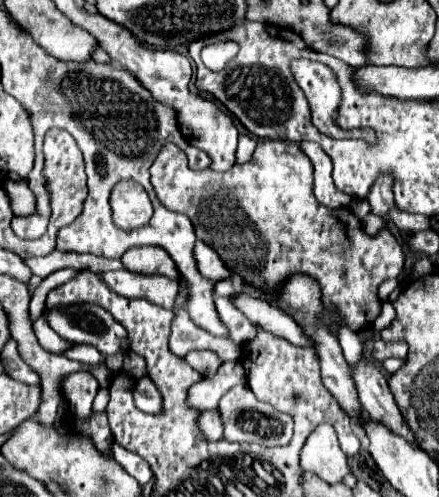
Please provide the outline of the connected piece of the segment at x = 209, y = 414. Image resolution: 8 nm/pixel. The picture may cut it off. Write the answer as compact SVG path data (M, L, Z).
M218 409L204 411L200 417L202 417L202 419L198 419L198 425L200 425L200 429L202 429L204 439L210 439L210 441L222 439L224 423L222 423L222 419L220 419L220 415L218 415Z

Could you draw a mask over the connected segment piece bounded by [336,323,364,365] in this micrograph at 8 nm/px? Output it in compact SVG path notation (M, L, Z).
M340 323L336 335L338 335L338 341L340 341L340 347L342 347L342 351L344 351L346 361L348 361L350 365L358 363L358 361L360 361L360 355L362 355L362 349L364 349L362 341L358 339L358 333L352 331L348 325Z

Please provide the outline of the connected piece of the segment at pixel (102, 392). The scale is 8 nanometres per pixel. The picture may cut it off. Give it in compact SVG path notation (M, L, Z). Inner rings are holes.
M100 388L93 401L92 409L96 412L104 412L109 402L109 389Z

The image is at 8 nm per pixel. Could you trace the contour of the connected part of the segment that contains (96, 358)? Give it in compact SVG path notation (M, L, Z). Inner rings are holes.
M74 345L72 349L68 349L64 353L68 359L74 359L74 361L80 361L80 363L86 363L90 367L98 365L102 361L102 355L94 349L94 347L86 347L86 345Z

